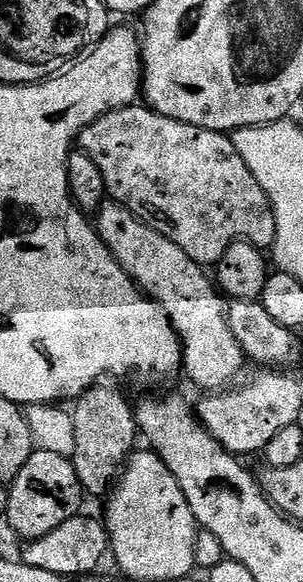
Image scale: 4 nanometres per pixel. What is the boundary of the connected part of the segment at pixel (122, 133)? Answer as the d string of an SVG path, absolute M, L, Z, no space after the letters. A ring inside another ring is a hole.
M134 104L125 106L121 110L107 112L103 116L99 116L99 120L87 124L80 136L79 148L87 156L91 156L91 160L95 160L99 172L103 172L105 192L112 201L127 207L140 222L146 222L151 228L155 228L155 232L167 236L167 240L171 240L171 244L179 244L179 248L183 248L183 252L187 252L187 256L191 256L191 260L201 263L202 266L209 268L216 264L232 242L249 242L253 246L258 246L263 252L272 247L275 240L273 209L263 188L259 188L259 180L255 180L255 176L251 176L251 168L247 168L247 164L243 164L243 156L239 156L232 137L228 133L207 128L195 128L191 124L183 124L179 120L171 120L167 116L157 114L154 110L150 110L148 105Z

